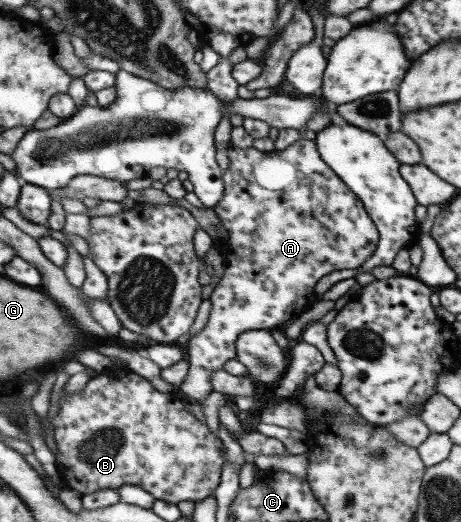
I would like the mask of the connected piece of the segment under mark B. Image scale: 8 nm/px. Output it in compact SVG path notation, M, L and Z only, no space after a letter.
M125 368L92 375L77 393L66 395L62 391L59 411L51 423L59 450L55 463L61 483L81 495L129 484L144 489L155 500L176 504L185 500L201 501L211 496L219 483L223 463L220 439L185 410L176 394L155 390L145 378Z

